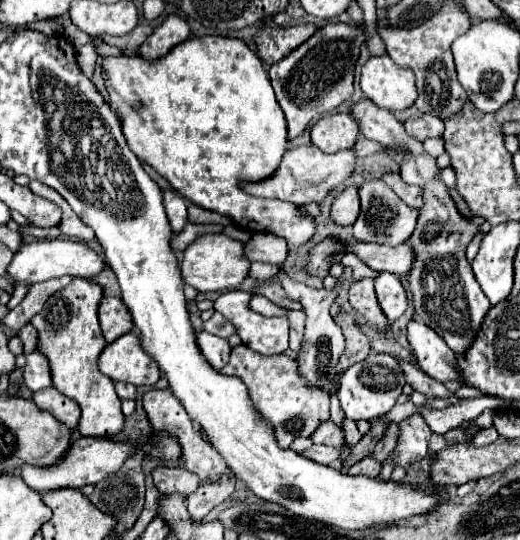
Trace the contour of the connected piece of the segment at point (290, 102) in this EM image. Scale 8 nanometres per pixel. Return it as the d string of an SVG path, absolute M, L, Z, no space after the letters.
M331 22L319 28L305 44L297 46L297 50L289 52L285 60L279 60L269 68L277 102L287 118L289 140L297 138L311 120L331 114L353 94L353 70L359 58L359 44L365 44L363 26Z

